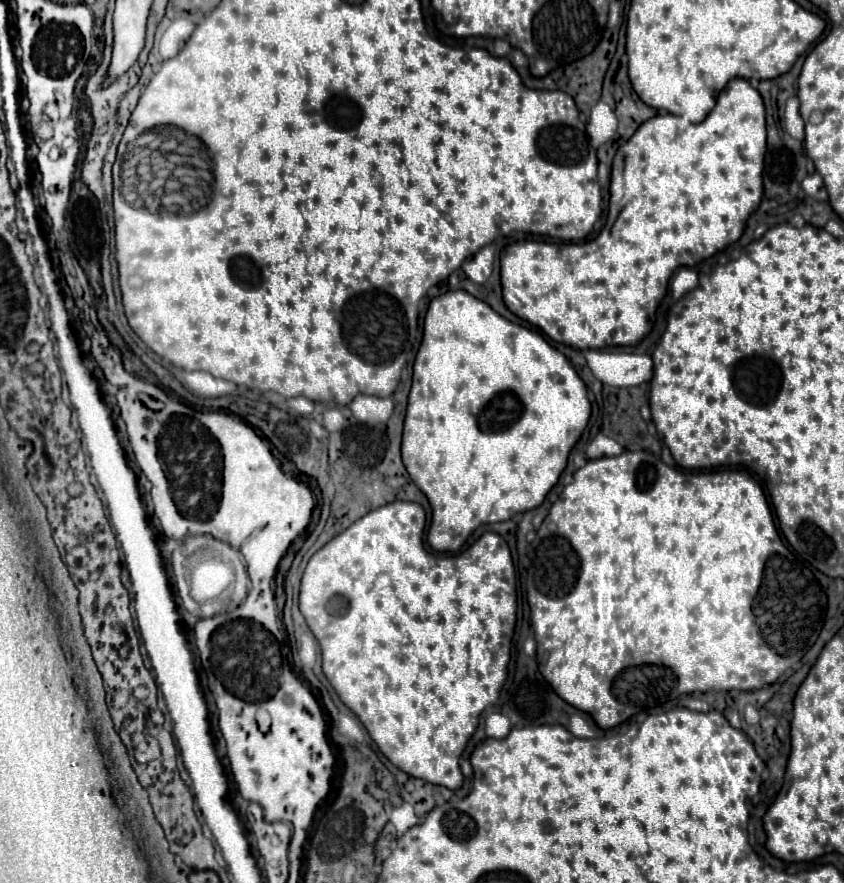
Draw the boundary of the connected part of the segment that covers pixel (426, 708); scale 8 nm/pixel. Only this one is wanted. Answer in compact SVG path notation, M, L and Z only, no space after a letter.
M394 501L384 507L378 507L358 519L354 525L350 525L344 533L336 535L332 541L328 541L318 553L312 555L312 559L306 565L306 571L302 575L300 585L300 613L304 615L310 631L316 635L320 649L322 649L322 667L324 675L342 699L342 703L356 713L356 717L362 721L378 749L404 773L410 777L424 779L434 785L448 787L452 791L462 787L462 771L458 765L458 759L462 751L466 749L468 739L478 727L480 715L486 707L494 705L494 701L500 695L500 689L506 681L508 673L508 661L510 661L510 645L516 625L516 571L512 563L510 549L506 541L498 533L484 533L470 549L452 555L442 557L440 563L424 549L422 535L426 525L426 513L418 503L408 501Z

